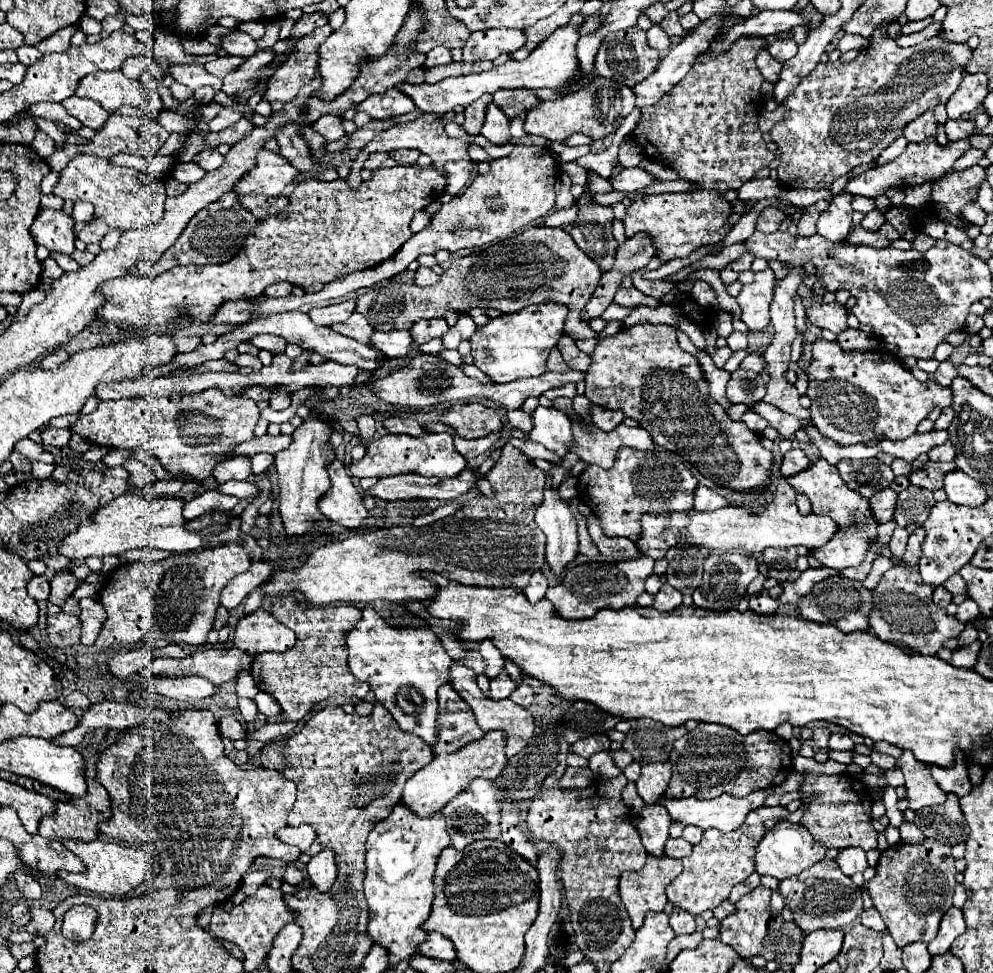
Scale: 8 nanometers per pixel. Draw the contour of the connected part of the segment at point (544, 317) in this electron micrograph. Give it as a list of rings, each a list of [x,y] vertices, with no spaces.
[[[527,306],[525,310],[519,310],[515,314],[501,314],[499,318],[489,320],[487,326],[479,328],[471,336],[471,354],[475,358],[475,366],[485,372],[495,384],[507,384],[519,378],[545,374],[547,356],[563,336],[563,324],[567,314],[569,310],[565,310],[565,306]]]

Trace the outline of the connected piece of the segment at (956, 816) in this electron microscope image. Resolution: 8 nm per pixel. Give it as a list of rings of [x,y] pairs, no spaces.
[[[925,808],[915,814],[913,822],[927,838],[935,838],[949,846],[955,846],[969,838],[969,826],[965,824],[959,808],[955,808],[953,812],[949,812],[945,816],[933,814],[929,808]]]

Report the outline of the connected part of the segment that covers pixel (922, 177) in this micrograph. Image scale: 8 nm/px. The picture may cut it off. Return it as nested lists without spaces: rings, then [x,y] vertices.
[[[925,140],[925,142],[919,142],[919,144],[909,144],[905,148],[903,154],[899,154],[895,160],[887,162],[887,164],[881,164],[873,170],[867,170],[863,172],[859,178],[851,180],[847,184],[847,190],[855,196],[867,196],[867,198],[879,198],[883,196],[889,188],[897,188],[897,190],[905,190],[905,188],[911,188],[911,186],[917,186],[917,184],[923,184],[931,178],[939,178],[941,174],[949,172],[953,162],[959,160],[967,150],[971,148],[969,140],[957,140],[957,142],[949,142],[947,146],[941,146],[937,144],[937,140]]]

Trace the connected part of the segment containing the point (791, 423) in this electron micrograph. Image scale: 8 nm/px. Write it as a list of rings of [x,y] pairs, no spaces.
[[[759,402],[751,410],[757,412],[757,414],[761,414],[763,418],[767,418],[767,422],[771,426],[775,426],[783,438],[791,438],[797,430],[801,430],[803,426],[807,426],[805,420],[801,420],[797,416],[791,416],[791,414],[785,414],[785,412],[777,410],[777,408],[773,408],[773,406],[765,404],[765,402]]]

